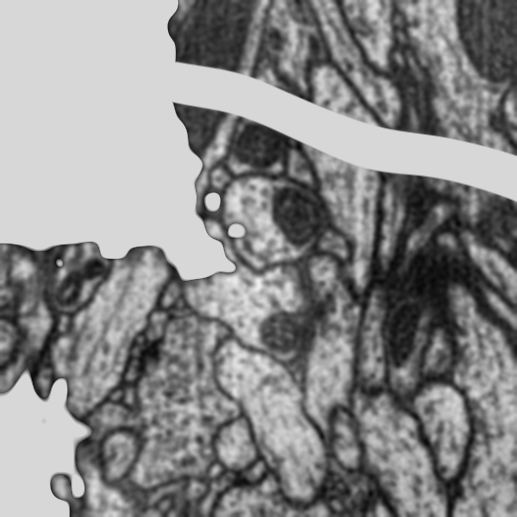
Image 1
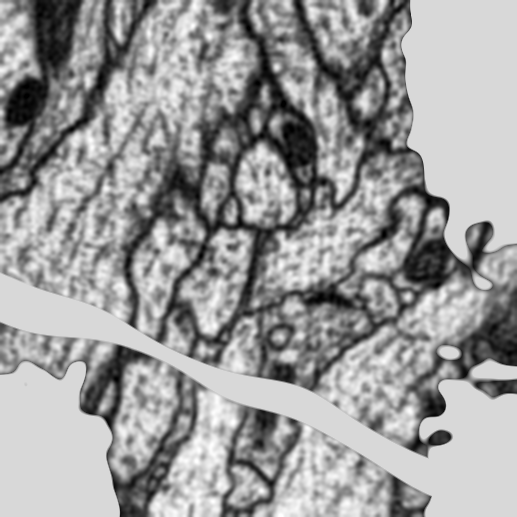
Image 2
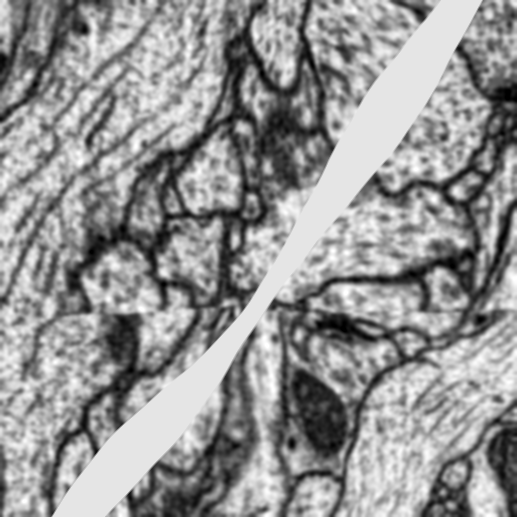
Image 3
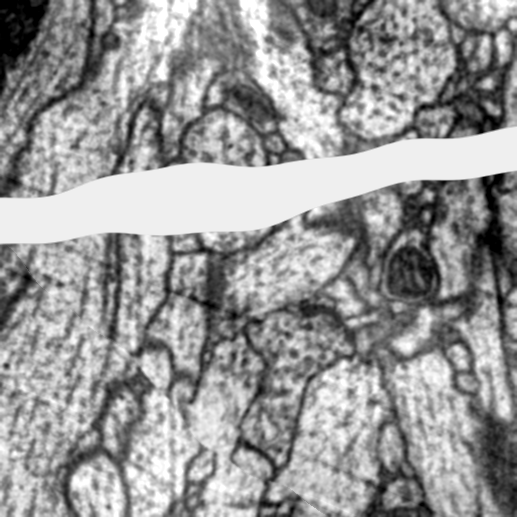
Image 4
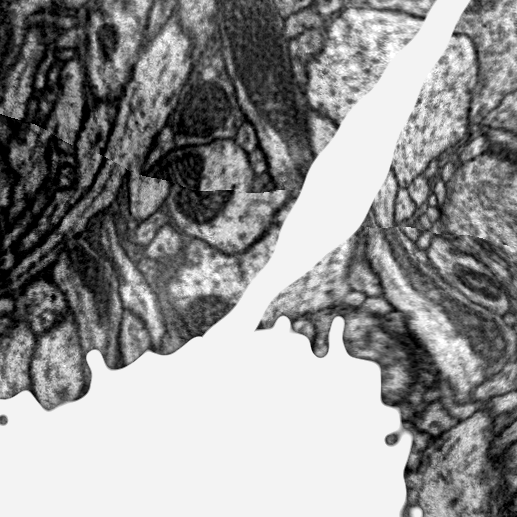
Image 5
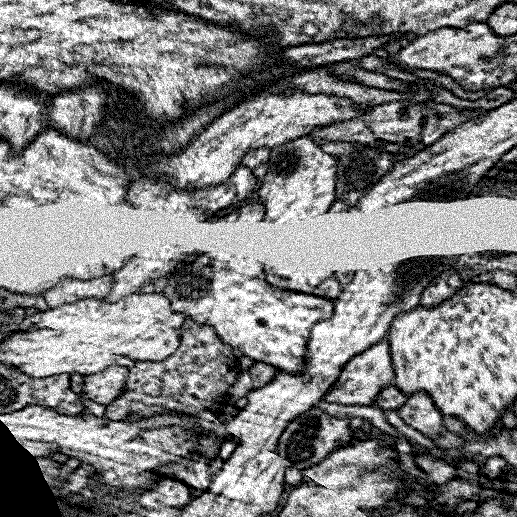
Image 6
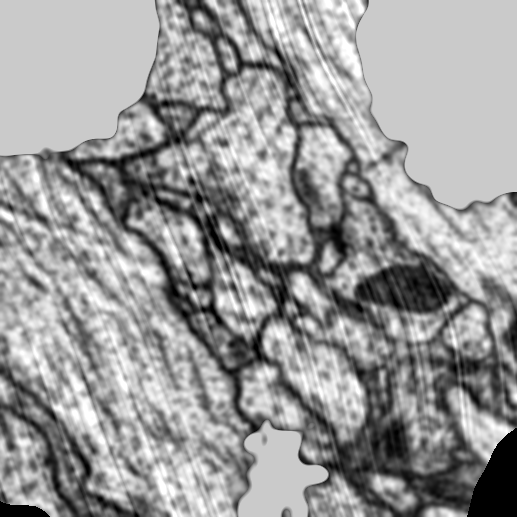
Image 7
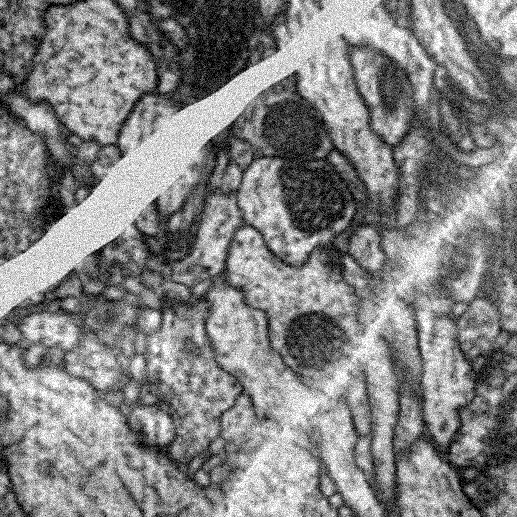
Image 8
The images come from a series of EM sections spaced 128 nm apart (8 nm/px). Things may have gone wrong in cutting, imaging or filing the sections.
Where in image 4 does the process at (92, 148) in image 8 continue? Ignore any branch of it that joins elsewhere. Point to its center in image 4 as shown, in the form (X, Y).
(435, 123)

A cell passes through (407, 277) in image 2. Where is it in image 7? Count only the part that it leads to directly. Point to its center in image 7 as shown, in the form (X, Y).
(298, 113)

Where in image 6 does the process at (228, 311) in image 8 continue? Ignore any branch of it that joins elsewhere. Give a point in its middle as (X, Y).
(144, 328)

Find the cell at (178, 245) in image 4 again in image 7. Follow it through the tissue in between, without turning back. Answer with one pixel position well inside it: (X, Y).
(203, 297)

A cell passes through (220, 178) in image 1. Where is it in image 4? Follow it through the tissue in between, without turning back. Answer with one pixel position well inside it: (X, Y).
(274, 144)

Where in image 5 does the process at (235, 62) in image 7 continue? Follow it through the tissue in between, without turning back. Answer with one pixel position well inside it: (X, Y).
(404, 208)

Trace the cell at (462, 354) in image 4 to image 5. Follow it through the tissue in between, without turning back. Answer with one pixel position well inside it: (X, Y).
(505, 381)

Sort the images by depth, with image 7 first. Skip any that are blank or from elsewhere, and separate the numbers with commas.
7, 3, 2, 4, 6, 1, 5, 8

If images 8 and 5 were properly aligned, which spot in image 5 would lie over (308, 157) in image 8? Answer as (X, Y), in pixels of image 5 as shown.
(182, 140)

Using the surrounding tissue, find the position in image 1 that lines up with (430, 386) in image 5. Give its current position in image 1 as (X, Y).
(118, 386)

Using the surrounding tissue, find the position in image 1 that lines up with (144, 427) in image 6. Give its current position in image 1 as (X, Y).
(184, 441)

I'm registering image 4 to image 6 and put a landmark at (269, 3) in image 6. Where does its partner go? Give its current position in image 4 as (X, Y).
(34, 114)

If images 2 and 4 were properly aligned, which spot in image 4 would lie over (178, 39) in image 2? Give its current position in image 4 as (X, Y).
(170, 7)

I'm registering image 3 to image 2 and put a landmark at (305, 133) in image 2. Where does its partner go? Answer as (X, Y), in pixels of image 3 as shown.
(249, 129)

